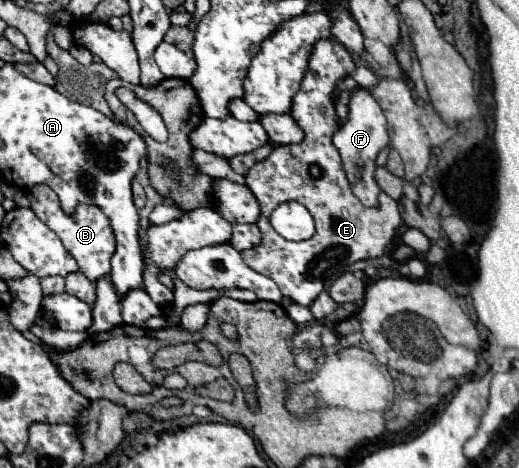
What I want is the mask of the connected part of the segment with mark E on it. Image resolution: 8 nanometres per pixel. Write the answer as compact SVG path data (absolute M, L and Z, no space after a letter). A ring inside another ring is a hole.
M336 39L318 41L310 57L308 73L300 91L294 95L290 109L292 119L306 133L304 141L296 145L278 145L266 161L256 163L246 175L246 185L258 199L262 211L258 219L262 245L244 251L242 257L250 269L270 277L282 295L292 297L294 303L304 307L308 307L322 293L328 279L342 273L352 263L380 257L402 223L398 201L390 199L386 193L380 195L380 207L376 209L368 209L358 201L342 169L340 153L332 143L332 135L340 129L334 109L334 89L338 81L354 71L354 67L356 63L352 55ZM288 201L302 203L314 217L316 233L304 243L284 243L284 239L270 225L270 213L280 203Z

